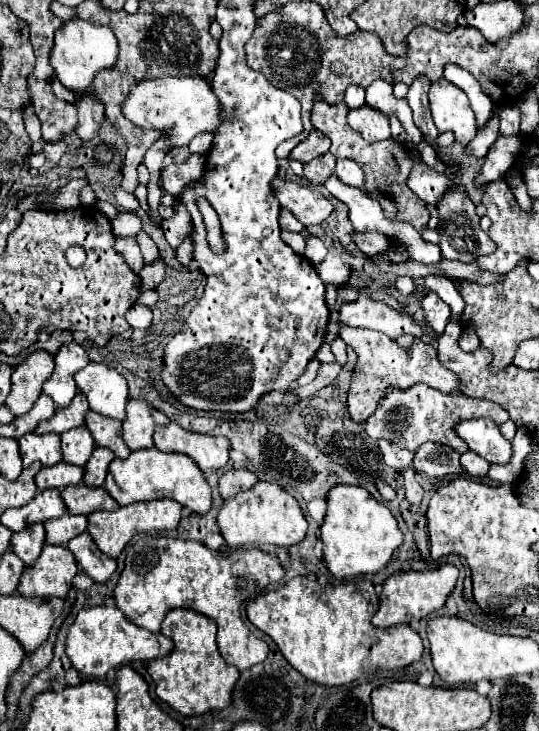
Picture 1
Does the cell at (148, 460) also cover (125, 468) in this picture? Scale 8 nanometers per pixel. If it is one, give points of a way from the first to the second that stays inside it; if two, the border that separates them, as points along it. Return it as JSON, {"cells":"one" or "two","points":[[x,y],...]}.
{"cells":"one","points":[[136,458]]}

